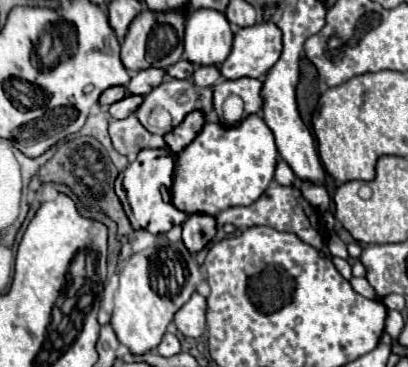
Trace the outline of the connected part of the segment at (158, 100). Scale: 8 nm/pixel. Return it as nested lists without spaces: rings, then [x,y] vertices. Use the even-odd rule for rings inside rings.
[[[166,77],[158,87],[154,87],[146,97],[144,103],[136,109],[136,117],[140,123],[156,135],[170,133],[182,119],[198,107],[198,93],[196,85],[188,79],[174,79]],[[186,93],[190,97],[188,103],[180,105],[178,97]]]

